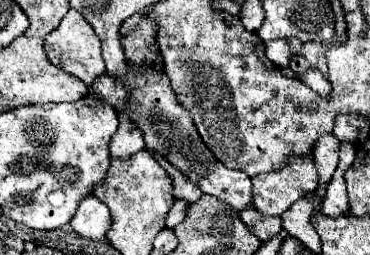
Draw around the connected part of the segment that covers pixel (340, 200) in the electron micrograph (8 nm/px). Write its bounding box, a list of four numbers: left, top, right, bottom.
[319,168,349,218]

